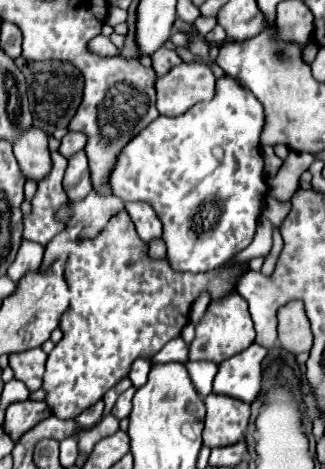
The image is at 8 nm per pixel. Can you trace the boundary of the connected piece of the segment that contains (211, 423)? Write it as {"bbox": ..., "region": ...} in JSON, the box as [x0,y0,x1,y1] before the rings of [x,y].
{"bbox":[202,393,250,447],"region":[[[210,393],[206,397],[206,427],[202,433],[204,445],[208,447],[228,447],[244,439],[250,405],[236,401],[236,397]]]}

